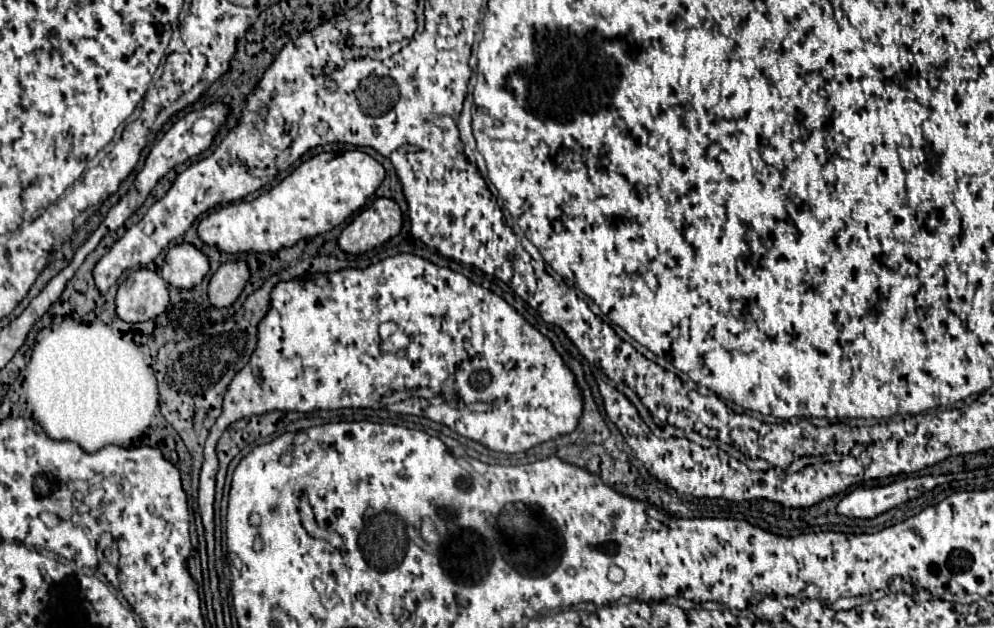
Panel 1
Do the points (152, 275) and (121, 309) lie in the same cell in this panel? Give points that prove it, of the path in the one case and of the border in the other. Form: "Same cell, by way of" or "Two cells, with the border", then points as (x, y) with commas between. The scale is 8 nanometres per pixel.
Same cell, by way of (144, 296)

